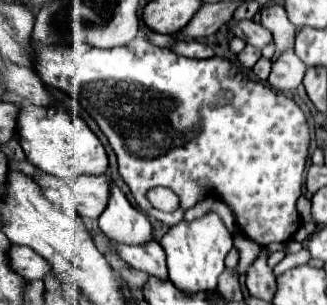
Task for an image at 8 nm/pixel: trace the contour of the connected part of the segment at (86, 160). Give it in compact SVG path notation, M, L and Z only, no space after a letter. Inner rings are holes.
M23 105L17 119L17 135L19 143L37 169L43 173L75 179L77 175L103 175L107 171L107 153L97 139L97 135L87 127L87 123L63 107L39 107L39 105Z

